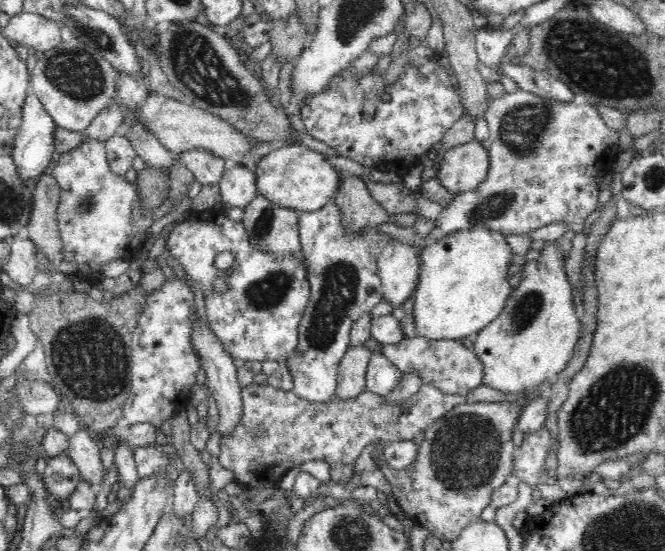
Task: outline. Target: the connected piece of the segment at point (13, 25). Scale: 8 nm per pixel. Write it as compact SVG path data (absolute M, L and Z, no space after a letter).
M22 12L10 17L3 33L9 43L13 40L18 46L28 48L30 53L41 55L62 44L61 28L59 22L52 19L32 12Z

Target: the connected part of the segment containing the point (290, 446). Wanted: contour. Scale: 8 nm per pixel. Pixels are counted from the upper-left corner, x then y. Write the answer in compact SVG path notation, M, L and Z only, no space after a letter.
M254 384L242 386L240 399L242 399L242 416L234 428L219 439L219 456L217 460L226 470L234 474L236 482L243 491L252 492L255 489L278 487L280 480L290 471L301 467L305 462L320 460L331 468L336 463L357 466L376 442L385 444L396 441L411 441L418 434L425 432L426 428L440 416L452 410L457 404L465 402L465 395L449 395L436 389L432 385L421 385L416 394L412 395L402 404L386 405L382 403L382 395L364 391L355 399L345 401L330 400L325 403L309 403L298 397L294 391L281 391L268 384Z

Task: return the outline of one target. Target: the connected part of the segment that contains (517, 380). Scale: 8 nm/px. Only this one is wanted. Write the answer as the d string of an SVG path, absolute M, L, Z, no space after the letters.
M553 242L542 250L538 260L527 261L520 267L521 279L515 287L510 287L510 296L506 298L502 312L488 326L479 330L472 340L472 351L484 365L482 385L499 390L505 395L522 394L538 387L544 380L555 380L558 373L566 368L574 346L580 336L580 319L572 305L572 288L566 280L566 268L561 254L556 251Z

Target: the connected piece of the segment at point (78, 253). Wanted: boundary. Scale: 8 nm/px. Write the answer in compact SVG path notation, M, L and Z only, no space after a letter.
M84 134L84 140L68 150L55 155L49 172L60 186L60 197L56 206L58 235L62 239L63 260L74 263L76 270L66 274L70 280L78 278L94 286L104 277L103 266L113 260L135 261L135 255L144 244L144 232L152 228L156 218L169 212L168 202L155 211L144 211L138 201L135 183L110 170L105 141Z

